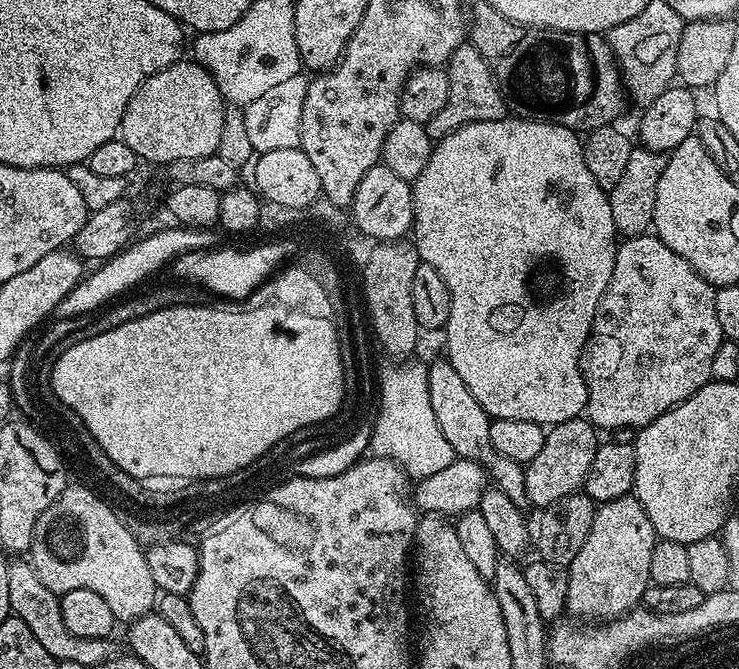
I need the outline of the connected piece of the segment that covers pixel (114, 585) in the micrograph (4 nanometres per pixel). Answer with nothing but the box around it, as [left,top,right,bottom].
[30,487,158,622]

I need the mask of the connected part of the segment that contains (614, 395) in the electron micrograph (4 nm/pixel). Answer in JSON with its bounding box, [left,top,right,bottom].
[582,234,722,429]

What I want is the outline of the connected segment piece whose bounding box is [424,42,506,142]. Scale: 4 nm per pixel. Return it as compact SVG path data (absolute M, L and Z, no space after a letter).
M470 42L460 44L458 50L454 50L454 54L449 58L446 71L450 82L450 94L446 98L446 106L442 106L442 110L424 125L426 134L431 140L435 142L443 136L449 136L455 128L461 128L464 124L505 119L504 93L494 78L488 59L474 45Z

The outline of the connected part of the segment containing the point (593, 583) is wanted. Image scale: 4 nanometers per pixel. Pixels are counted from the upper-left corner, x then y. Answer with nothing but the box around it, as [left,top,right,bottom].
[566,495,658,618]

